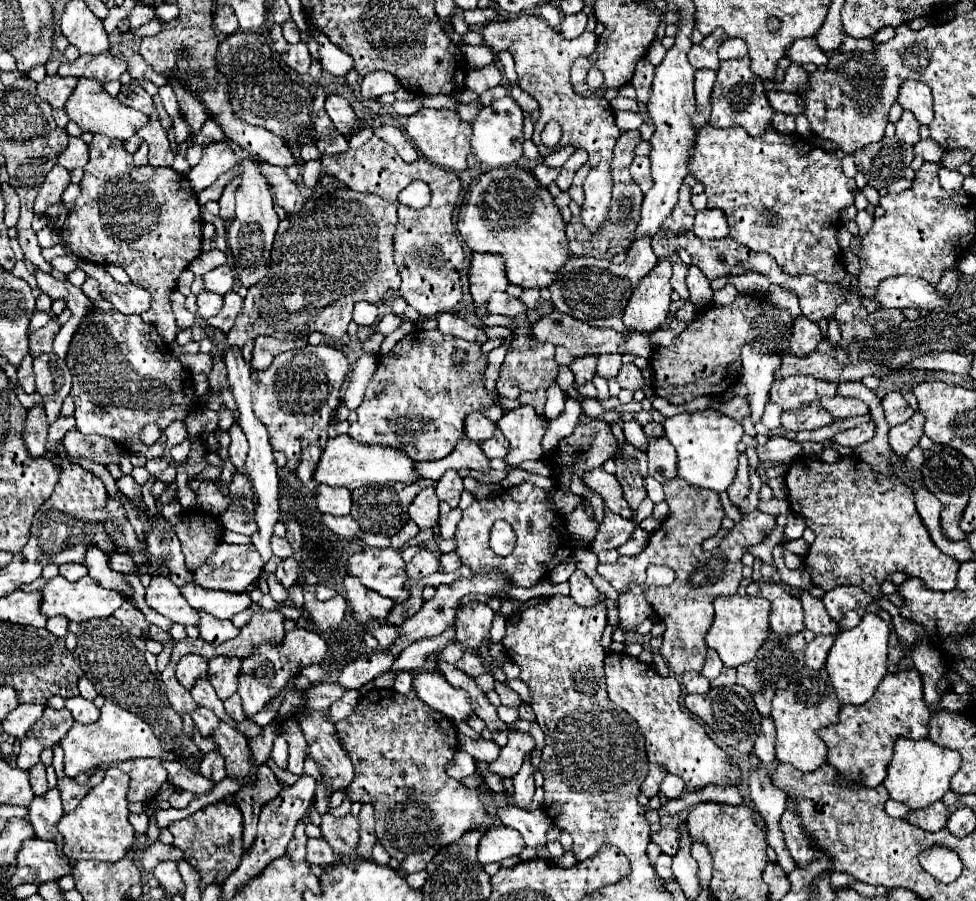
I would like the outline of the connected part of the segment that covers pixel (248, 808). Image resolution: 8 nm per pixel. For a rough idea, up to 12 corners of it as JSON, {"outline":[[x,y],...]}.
{"outline":[[261,764],[257,784],[243,786],[235,804],[243,812],[243,848],[255,842],[261,806],[279,794],[273,770]]}

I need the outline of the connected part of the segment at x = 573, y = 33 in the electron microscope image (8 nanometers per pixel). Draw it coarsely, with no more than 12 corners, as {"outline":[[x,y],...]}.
{"outline":[[583,12],[563,16],[559,32],[571,40],[585,32]]}

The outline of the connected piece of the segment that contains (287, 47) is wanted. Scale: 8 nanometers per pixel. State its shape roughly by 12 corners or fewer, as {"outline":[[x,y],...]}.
{"outline":[[279,24],[271,26],[275,52],[295,72],[309,72],[307,42],[285,42]]}

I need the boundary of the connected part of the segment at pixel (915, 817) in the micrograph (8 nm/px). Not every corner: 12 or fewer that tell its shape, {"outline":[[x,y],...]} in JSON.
{"outline":[[939,800],[907,814],[913,826],[937,832],[947,826],[949,808]]}

